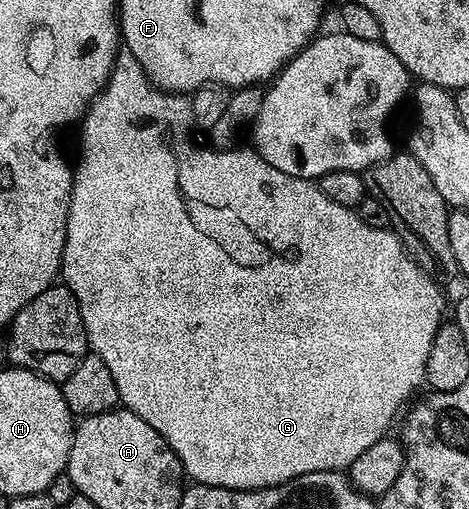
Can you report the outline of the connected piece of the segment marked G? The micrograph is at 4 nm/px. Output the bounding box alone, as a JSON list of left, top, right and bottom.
[59,52,446,490]

